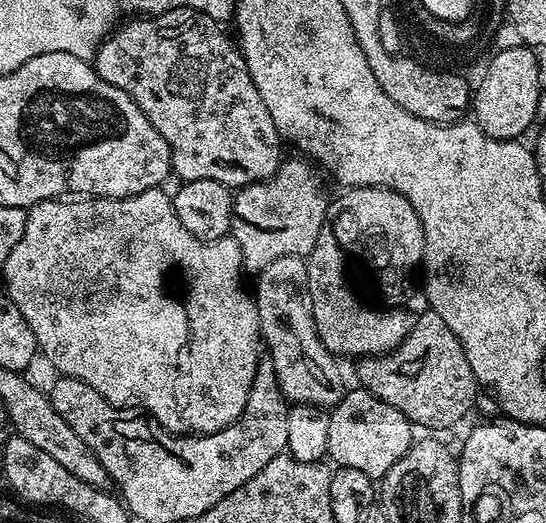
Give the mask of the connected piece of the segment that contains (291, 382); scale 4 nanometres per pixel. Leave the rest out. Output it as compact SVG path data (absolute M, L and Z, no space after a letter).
M280 256L268 264L268 268L257 271L258 278L252 282L252 297L258 313L258 329L261 341L268 349L268 356L276 368L276 380L282 389L287 403L304 406L333 408L342 399L342 370L337 366L335 355L330 353L317 334L316 322L313 319L312 299L308 292L308 268L303 256Z

